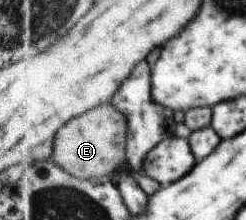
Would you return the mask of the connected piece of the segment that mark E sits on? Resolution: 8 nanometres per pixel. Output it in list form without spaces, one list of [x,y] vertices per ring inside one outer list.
[[[101,105],[83,117],[77,117],[67,125],[67,129],[59,131],[55,139],[53,159],[75,177],[81,179],[97,179],[111,176],[121,171],[128,164],[128,143],[131,125],[127,115],[115,109],[113,105]]]

